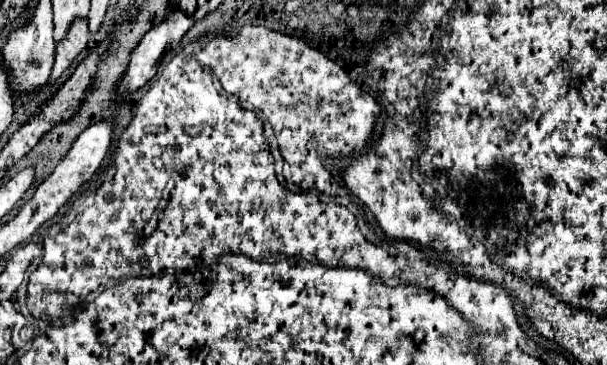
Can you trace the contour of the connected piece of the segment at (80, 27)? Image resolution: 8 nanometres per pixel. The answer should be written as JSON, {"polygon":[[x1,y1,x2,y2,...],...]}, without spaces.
{"polygon":[[76,19,62,43,56,45,56,63,50,75,50,81,54,83,56,79,62,77,62,73,76,61,76,57,86,49,88,45,88,25,86,19]]}

